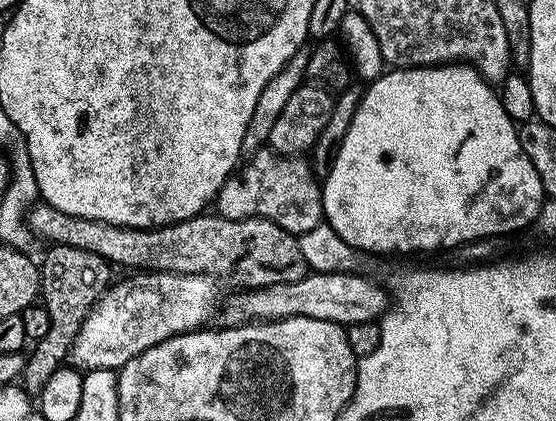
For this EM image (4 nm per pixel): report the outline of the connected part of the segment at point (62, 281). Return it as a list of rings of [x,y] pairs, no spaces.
[[[54,245],[46,248],[45,258],[40,258],[41,296],[47,315],[51,315],[51,331],[43,335],[32,346],[33,354],[28,354],[25,369],[19,378],[20,384],[30,395],[40,394],[41,388],[55,375],[55,371],[62,368],[68,358],[70,349],[75,343],[75,335],[79,335],[79,327],[87,319],[87,315],[96,305],[97,300],[110,288],[109,272],[111,266],[99,255],[91,251],[79,251],[79,247]]]

